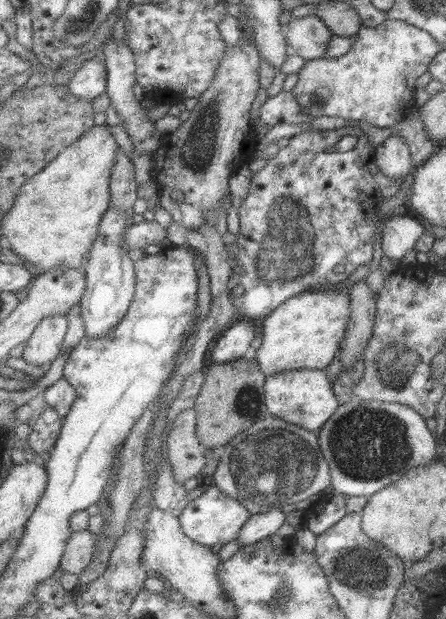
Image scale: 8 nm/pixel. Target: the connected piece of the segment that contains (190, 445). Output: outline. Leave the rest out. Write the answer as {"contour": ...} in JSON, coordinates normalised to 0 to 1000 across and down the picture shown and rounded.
{"contour":[[[442,661],[413,664],[395,679],[390,695],[379,703],[381,743],[395,779],[417,784],[417,777],[444,771],[466,751],[442,693],[446,683]]]}

